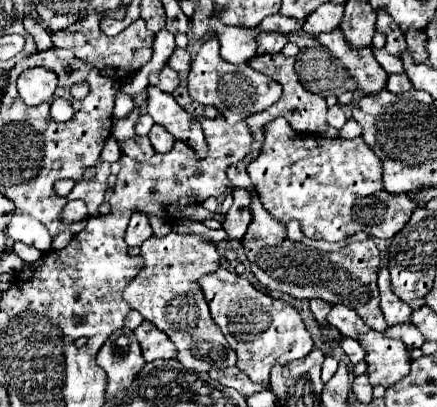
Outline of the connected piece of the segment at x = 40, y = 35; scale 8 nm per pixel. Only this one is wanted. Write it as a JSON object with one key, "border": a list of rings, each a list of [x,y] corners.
{"border":[[[26,18],[24,20],[24,28],[34,36],[34,42],[36,42],[36,48],[38,48],[38,52],[46,52],[46,50],[50,50],[52,48],[52,40],[50,40],[50,34],[48,34],[48,30],[44,30],[34,18]]]}

